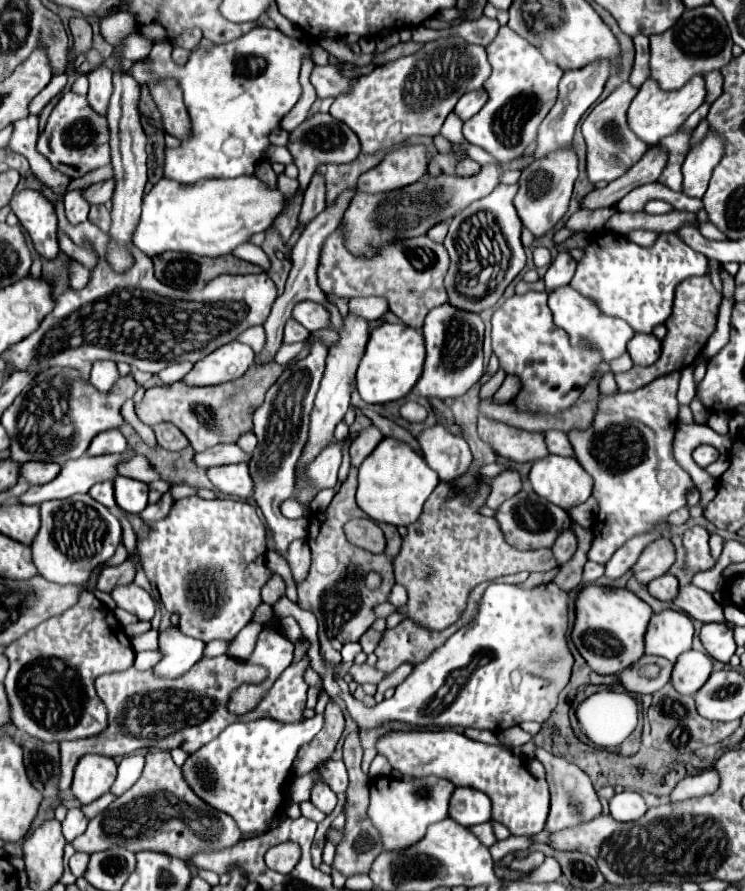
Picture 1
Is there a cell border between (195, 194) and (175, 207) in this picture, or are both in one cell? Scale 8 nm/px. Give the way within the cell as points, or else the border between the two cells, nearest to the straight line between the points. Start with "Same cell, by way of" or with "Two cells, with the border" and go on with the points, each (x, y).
Same cell, by way of (185, 204)

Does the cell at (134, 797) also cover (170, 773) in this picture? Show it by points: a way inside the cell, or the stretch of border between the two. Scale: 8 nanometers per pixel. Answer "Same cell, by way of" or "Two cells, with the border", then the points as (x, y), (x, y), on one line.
Same cell, by way of (152, 788)

